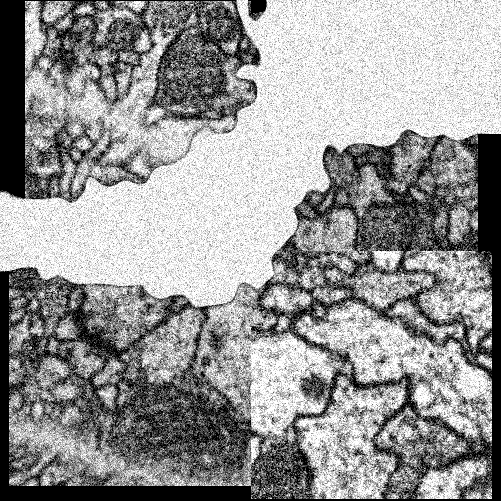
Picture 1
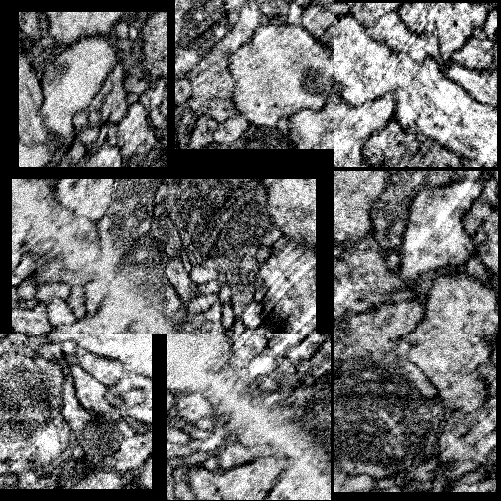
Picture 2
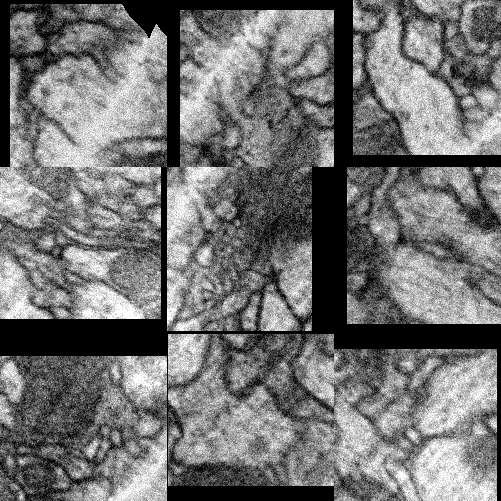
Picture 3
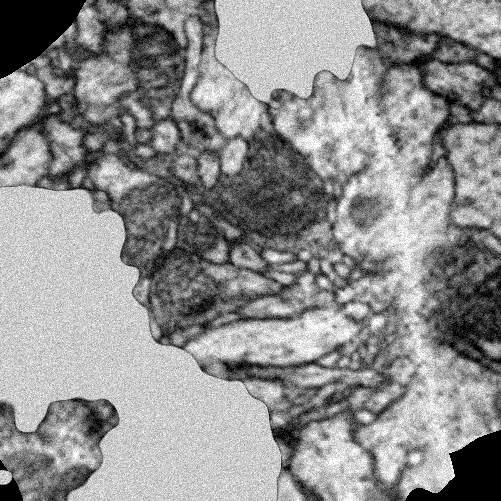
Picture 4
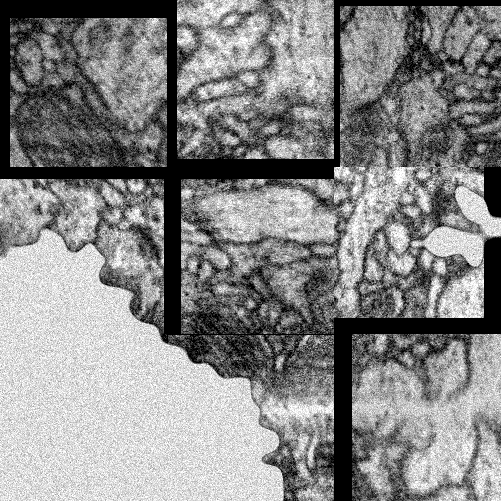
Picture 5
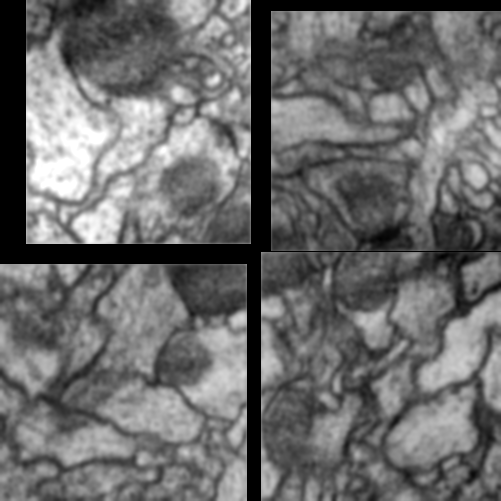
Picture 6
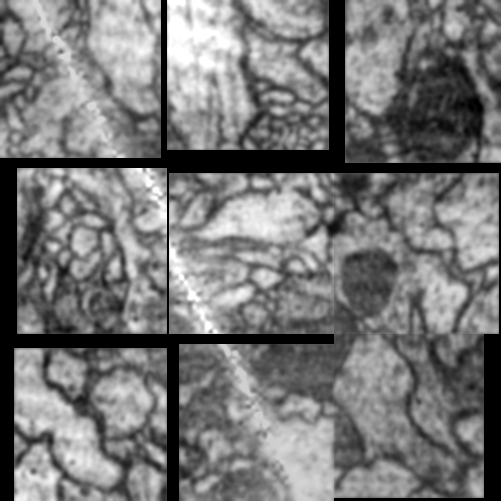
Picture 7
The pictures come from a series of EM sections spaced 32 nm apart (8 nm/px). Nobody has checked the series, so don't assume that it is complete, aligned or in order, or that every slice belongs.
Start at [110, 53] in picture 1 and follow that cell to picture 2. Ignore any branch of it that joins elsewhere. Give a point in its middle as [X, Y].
[47, 271]

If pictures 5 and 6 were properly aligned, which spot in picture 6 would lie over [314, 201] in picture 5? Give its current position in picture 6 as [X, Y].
[345, 110]

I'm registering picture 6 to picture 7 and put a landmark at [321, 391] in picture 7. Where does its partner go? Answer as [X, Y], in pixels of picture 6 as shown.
[227, 304]

